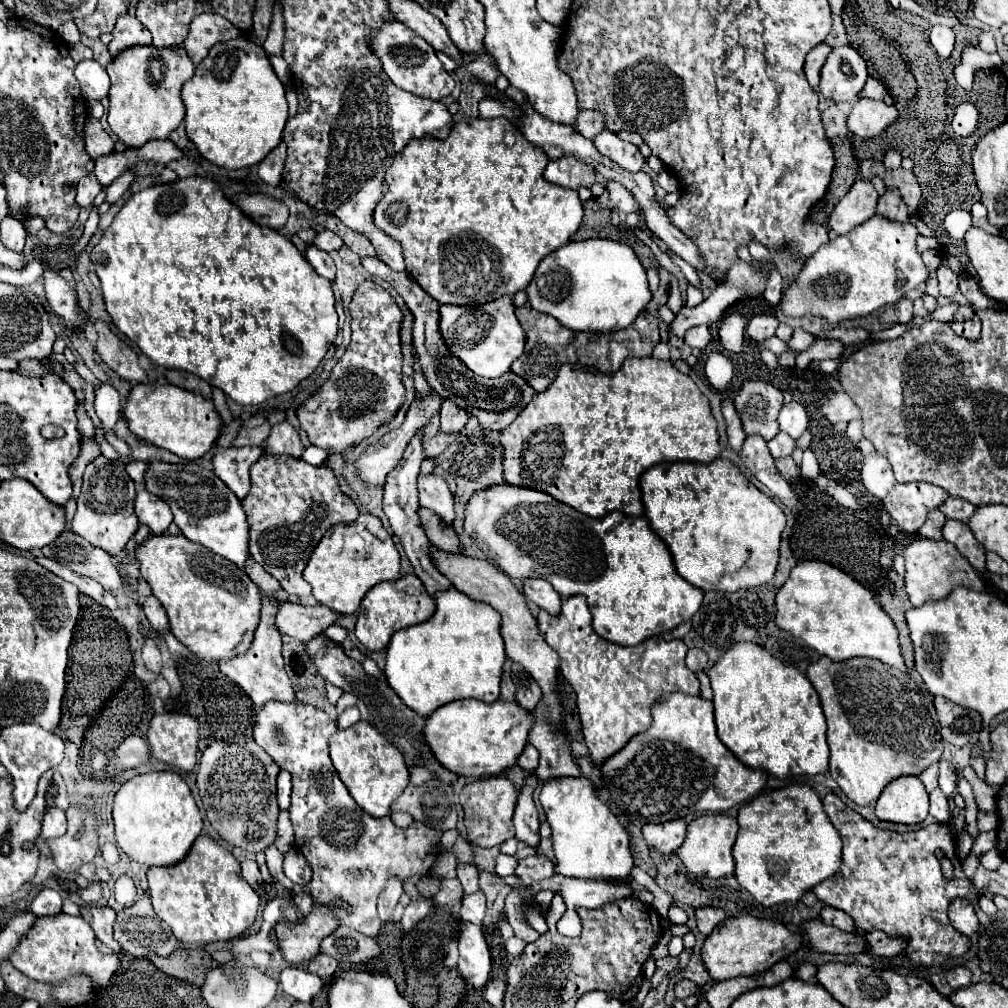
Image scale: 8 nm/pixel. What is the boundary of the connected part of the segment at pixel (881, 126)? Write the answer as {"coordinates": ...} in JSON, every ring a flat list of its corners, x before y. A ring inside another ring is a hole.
{"coordinates":[[861,98,853,104,851,114,847,116,847,128,851,134,861,138,873,138,891,126,897,118,897,108,887,106,879,100]]}

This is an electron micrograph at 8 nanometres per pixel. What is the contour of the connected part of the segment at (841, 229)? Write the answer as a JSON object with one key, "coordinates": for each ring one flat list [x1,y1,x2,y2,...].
{"coordinates":[[857,180,829,216,829,228,837,234,847,234,875,214,877,198,879,194,875,192,871,182]]}

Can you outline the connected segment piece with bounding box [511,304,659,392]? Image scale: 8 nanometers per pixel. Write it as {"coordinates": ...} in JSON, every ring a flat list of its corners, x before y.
{"coordinates":[[529,304,515,308,515,314,519,318,519,324,525,330,527,340,525,340,525,352,511,364,511,372,521,376,535,392,547,390,547,386,555,380,561,364,579,364,579,366,595,368,599,372,617,372,625,358,651,356,653,348,659,342,657,318,649,312,641,312,641,316,627,330,611,332,611,334,573,332,573,330,557,324,557,320,553,320,553,316,545,316,543,312,537,312]]}

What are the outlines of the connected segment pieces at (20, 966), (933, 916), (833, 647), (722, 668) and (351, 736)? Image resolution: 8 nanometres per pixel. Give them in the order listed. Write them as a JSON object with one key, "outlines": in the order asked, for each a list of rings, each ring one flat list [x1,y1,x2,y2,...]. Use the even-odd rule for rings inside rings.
{"outlines":[[[53,916,53,920,35,920,29,934,19,942,9,960,17,970,33,980,57,984,71,974,85,974,93,980,95,988,103,988,113,972,119,968,117,954,103,954,95,946,95,934,81,916]],[[835,794,825,796,823,808,827,812,831,824,837,828,837,832,843,838,843,858,841,858,837,882,831,876,813,888,817,898,827,906,847,912,855,920,855,926,859,930,867,930,867,932,883,930,889,936,897,934,897,936,909,938,909,946,907,946,905,954,909,956,909,960,913,964,933,966,933,964,943,964,949,956,965,954,969,950,969,938,959,934,957,930,951,930,953,926,947,918,947,908,953,898,971,898,973,900,975,892,973,892,971,880,965,878,961,862,955,856,955,844,953,844,955,836,949,832,949,828,945,824,929,824,915,832,905,832,905,834,881,830,881,828,873,826,869,820,865,820,863,816,859,816,853,808,845,806],[935,850,941,850,945,854,945,858,951,860,953,870,955,870,955,876,951,880,947,880,943,876,941,864,935,856]],[[801,562,791,570,791,576,775,596,777,618,775,624,781,630,801,638,809,648,835,662,843,662,855,656,877,658,889,666,907,670,899,652,897,628,873,594,857,580,847,576,825,562]],[[741,642,729,648,707,672,715,692,715,724,721,742,747,766,767,770,771,776,789,780,793,776,815,776,829,768,829,748,825,740,825,716,819,694,811,682,795,668,787,666,753,642]],[[359,720,357,724,337,730,331,740,331,760,333,766,351,792,353,800,371,816,381,818,389,814,391,804,403,794,403,790,409,784,409,772,405,768,405,762,401,760,401,752,393,748,369,722]]]}

